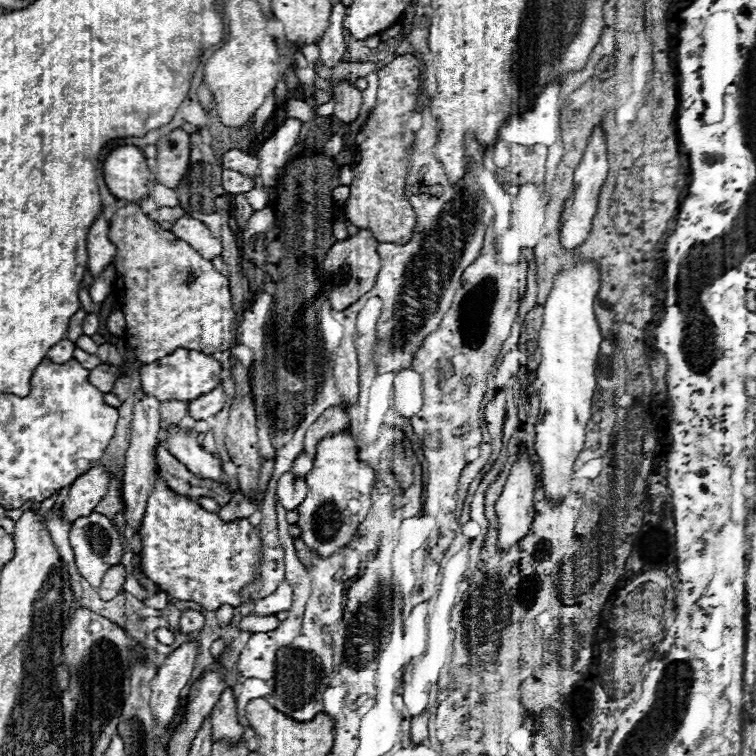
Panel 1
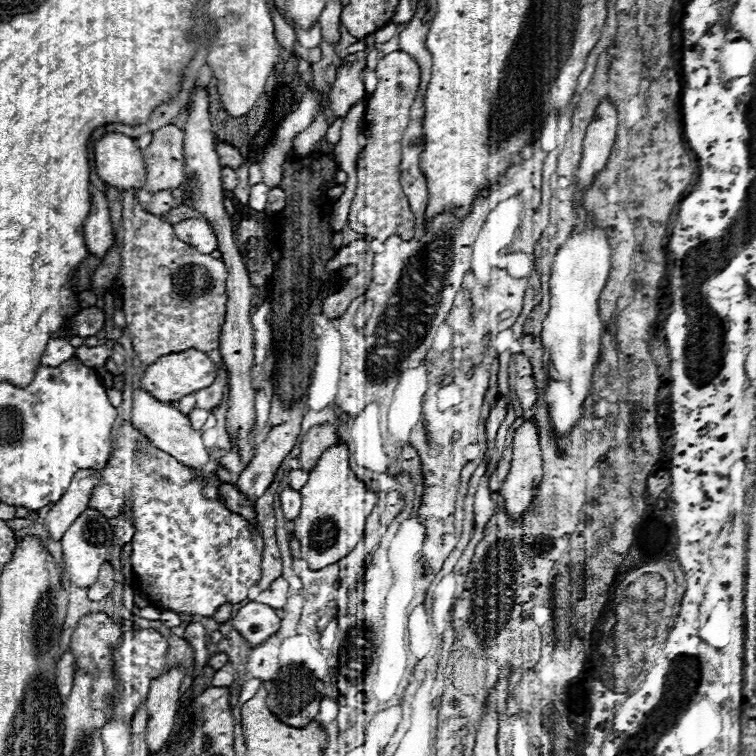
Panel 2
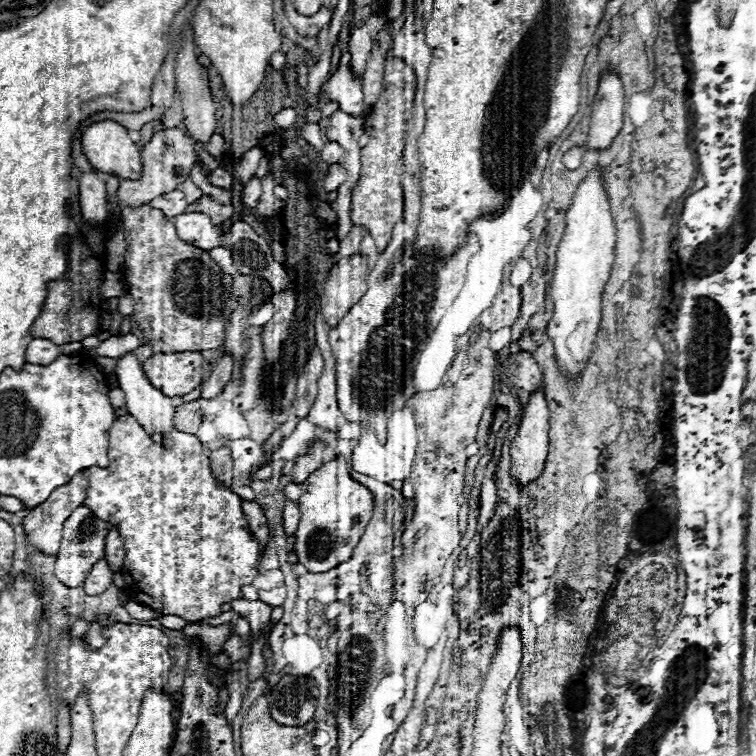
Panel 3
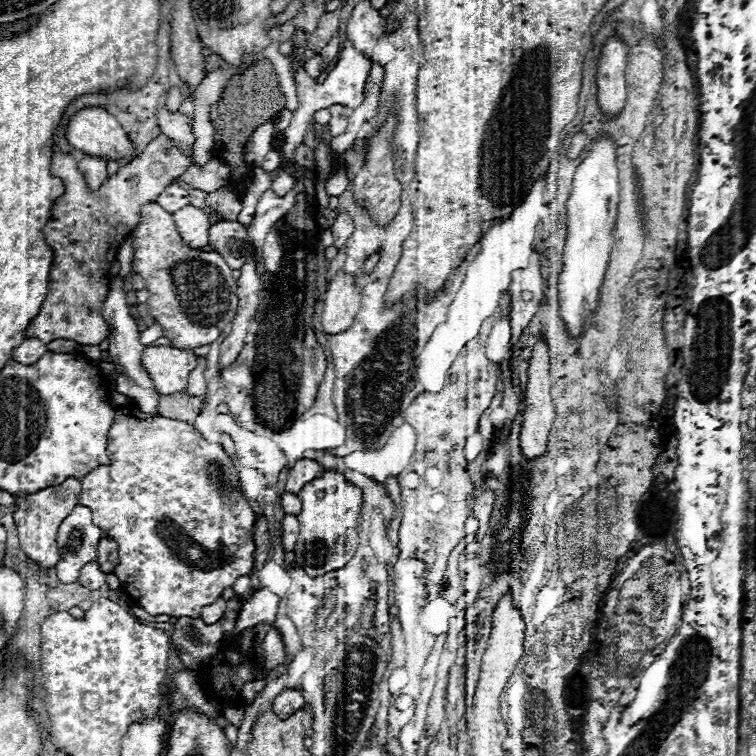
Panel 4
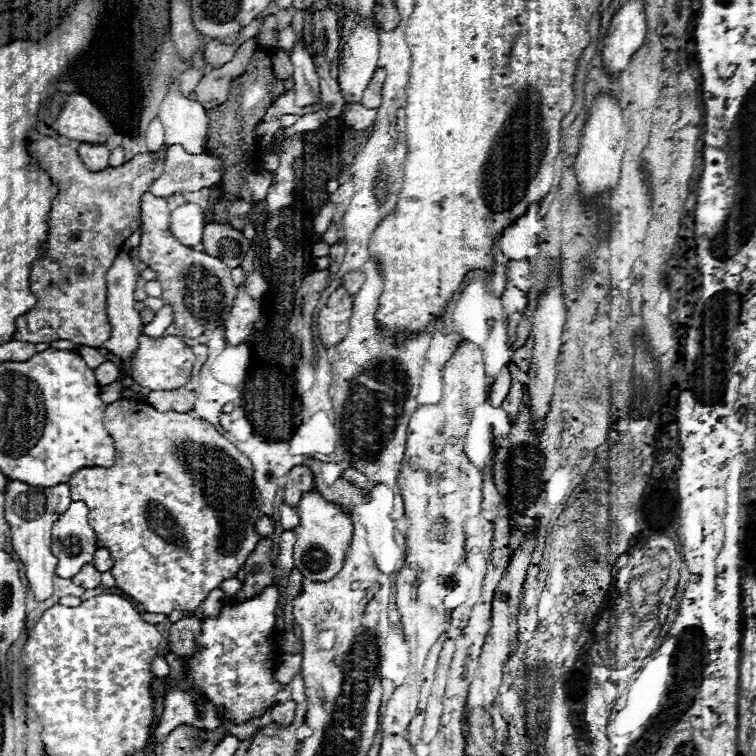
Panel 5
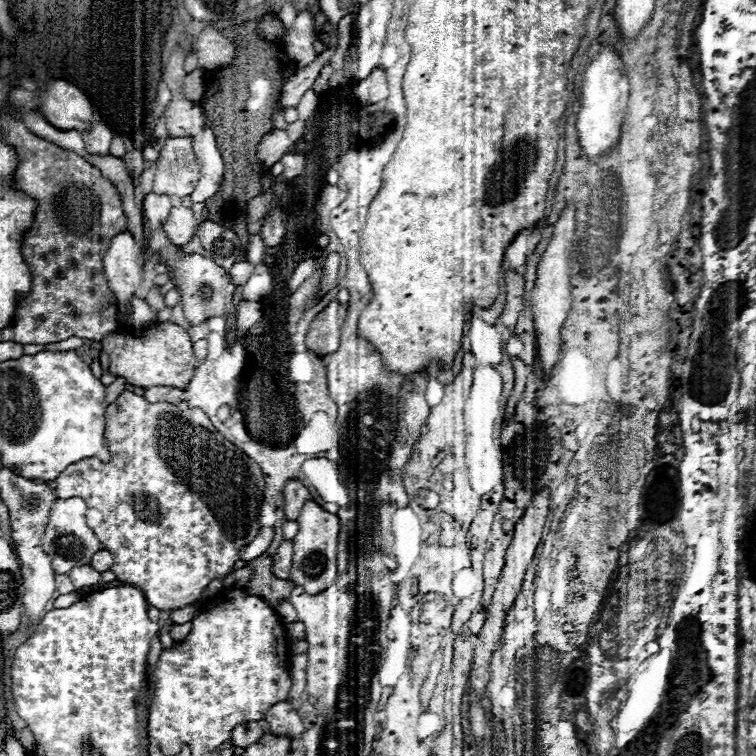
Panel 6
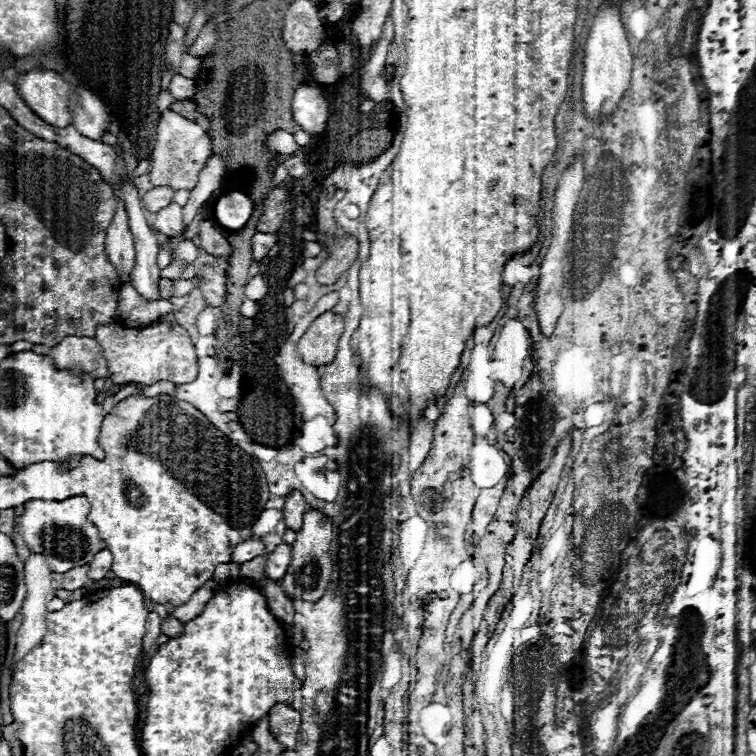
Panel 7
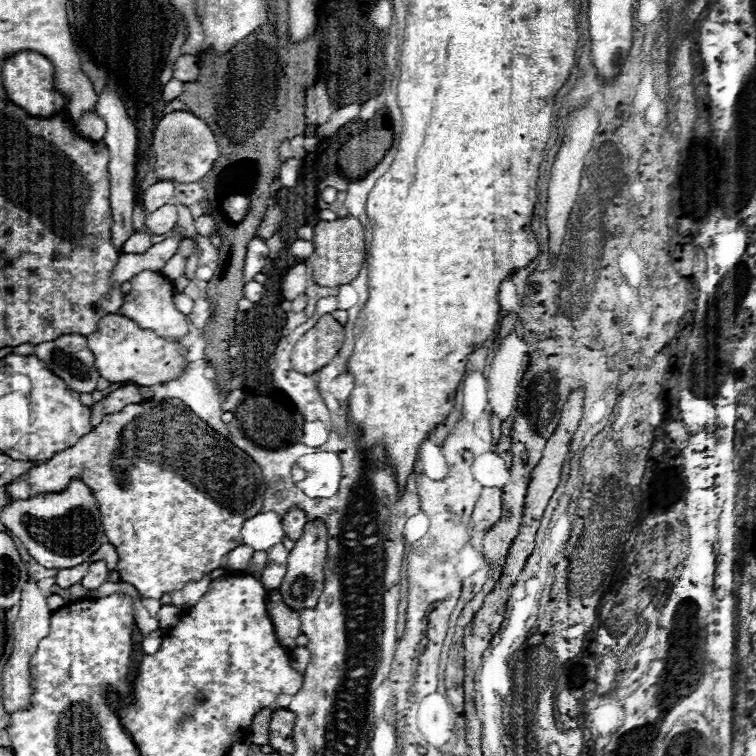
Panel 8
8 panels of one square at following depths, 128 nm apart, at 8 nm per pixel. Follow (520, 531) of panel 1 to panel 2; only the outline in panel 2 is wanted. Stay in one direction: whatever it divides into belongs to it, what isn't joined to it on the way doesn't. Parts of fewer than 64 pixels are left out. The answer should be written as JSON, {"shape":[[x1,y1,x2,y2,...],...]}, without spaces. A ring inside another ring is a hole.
{"shape":[[528,418,514,434,514,444,512,444,512,466,510,472,502,484,502,496,504,496,504,506,508,516,512,518,520,518,526,510,528,504,534,498,534,488,540,484,542,480,542,448,540,448,540,438,538,438,538,426,534,422,534,418]]}

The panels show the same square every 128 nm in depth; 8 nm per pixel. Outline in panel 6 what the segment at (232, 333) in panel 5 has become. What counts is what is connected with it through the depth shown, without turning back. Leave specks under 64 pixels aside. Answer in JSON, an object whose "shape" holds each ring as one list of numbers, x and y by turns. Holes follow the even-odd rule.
{"shape":[[240,302,238,304,238,330,244,332,252,328,260,320,260,304,258,302]]}

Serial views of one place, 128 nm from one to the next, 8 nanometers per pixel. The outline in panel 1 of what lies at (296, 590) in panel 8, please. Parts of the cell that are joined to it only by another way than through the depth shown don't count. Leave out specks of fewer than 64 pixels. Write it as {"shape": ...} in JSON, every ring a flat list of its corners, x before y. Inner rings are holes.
{"shape":[[348,430,336,434,336,436,326,436,320,444,318,444,318,452,316,452,316,458,314,458,314,468,310,470,308,474,308,496,304,498,304,502,300,504,298,508,298,528,302,530,300,532,300,538,304,540,304,544,314,550,320,558,330,558,332,554,336,554,338,550,346,548,356,532,358,532,358,526,364,522,366,514,368,514,368,508,372,504,372,498,370,498,370,490,374,486,374,470,362,462,358,462,356,458,356,444,350,436]]}

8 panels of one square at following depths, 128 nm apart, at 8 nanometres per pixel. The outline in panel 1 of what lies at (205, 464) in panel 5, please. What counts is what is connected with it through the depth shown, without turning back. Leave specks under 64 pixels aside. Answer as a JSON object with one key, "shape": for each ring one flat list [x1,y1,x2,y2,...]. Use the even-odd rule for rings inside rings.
{"shape":[[160,474,156,476,156,484,148,498,148,506,138,534,142,538,142,550,140,550,142,572,166,594,174,596,176,600,196,602,204,610,218,610,222,604,240,606,242,590,260,576,262,540,258,536,258,528,254,528,246,518,224,522,216,512,204,510,190,496,174,492]]}

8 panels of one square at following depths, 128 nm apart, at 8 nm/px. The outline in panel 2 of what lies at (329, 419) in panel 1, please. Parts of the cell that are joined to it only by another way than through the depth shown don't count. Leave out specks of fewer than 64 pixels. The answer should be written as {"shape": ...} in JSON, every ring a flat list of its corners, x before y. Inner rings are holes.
{"shape":[[314,426,310,432,302,438,302,452,298,456,298,468,304,472,310,472,326,448,338,444,338,438,334,434,334,426]]}

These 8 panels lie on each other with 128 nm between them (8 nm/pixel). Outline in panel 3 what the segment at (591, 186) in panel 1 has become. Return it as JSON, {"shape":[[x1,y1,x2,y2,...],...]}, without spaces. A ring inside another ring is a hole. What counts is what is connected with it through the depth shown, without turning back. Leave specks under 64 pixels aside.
{"shape":[[606,70,600,78,596,102,590,120,588,148,608,148,622,128,624,118,624,88,614,70]]}

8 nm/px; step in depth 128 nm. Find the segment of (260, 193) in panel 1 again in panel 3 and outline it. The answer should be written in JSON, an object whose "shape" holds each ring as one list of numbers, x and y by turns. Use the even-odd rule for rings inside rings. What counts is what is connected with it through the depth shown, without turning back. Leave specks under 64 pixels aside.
{"shape":[[252,178,252,180,248,180,248,182,244,184,244,190,242,190,242,206,246,208,246,212,258,204,260,192,262,192,262,188,260,188,260,178]]}

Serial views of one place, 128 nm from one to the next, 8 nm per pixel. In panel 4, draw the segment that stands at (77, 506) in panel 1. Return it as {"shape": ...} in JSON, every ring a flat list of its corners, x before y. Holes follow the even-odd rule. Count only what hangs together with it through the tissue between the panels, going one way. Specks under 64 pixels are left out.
{"shape":[[64,480,64,484,16,498,14,520,16,520,16,528,18,528,20,548,38,568,46,570,46,568,54,568,58,564,60,554,58,554,58,544,56,544,56,532,58,532,58,526,62,524,62,520,78,504,78,494,80,494,80,480]]}

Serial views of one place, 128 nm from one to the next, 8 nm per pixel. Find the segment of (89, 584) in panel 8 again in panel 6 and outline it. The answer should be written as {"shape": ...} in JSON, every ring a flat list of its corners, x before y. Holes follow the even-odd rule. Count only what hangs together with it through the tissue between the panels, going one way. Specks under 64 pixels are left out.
{"shape":[[100,550,100,552,96,552,96,556,92,556,90,566,92,566,96,572,102,574,102,572,110,570,112,562,114,562,114,556,112,556,108,550]]}

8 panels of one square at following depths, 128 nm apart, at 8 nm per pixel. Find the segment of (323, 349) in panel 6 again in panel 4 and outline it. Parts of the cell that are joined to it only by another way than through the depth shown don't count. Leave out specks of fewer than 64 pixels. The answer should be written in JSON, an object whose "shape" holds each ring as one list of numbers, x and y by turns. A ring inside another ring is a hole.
{"shape":[[338,272,324,294,324,312,320,316,322,330,328,336,346,332,360,308,360,288,354,286,352,274]]}

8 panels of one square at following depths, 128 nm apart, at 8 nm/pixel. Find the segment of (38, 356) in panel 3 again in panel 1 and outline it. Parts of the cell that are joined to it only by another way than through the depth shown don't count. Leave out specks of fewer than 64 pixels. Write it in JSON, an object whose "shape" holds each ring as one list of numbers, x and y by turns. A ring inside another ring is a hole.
{"shape":[[60,340,58,344,54,344,50,350,48,350,48,360,54,362,54,364,66,364,68,360,72,360,72,352,74,352,74,344,70,340]]}

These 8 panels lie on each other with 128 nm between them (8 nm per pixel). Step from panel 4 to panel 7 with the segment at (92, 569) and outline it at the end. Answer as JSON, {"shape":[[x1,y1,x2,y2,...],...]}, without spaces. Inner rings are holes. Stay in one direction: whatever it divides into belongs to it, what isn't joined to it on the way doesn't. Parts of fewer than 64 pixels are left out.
{"shape":[[80,566,64,572,64,580,62,580,64,590,78,590,84,588,86,584,88,584,88,566]]}

